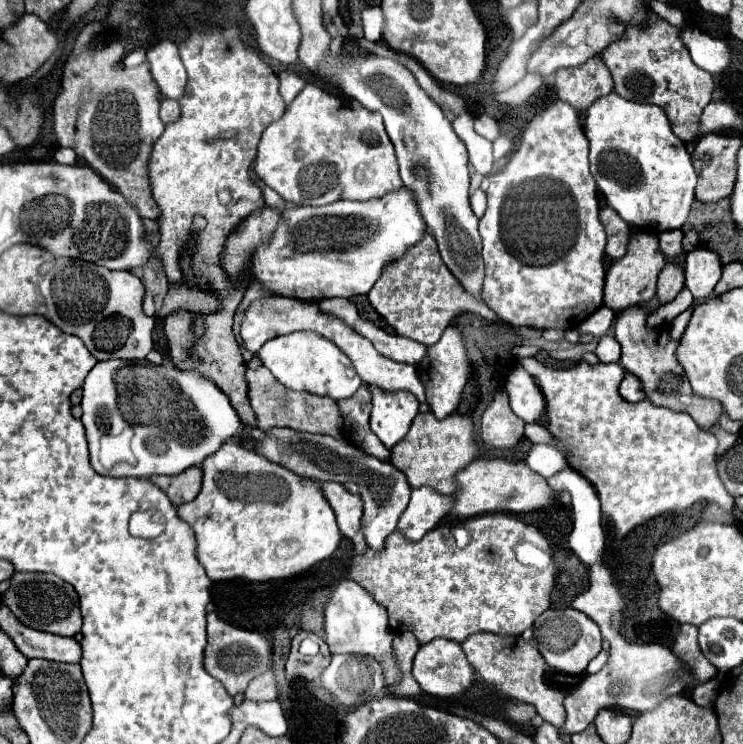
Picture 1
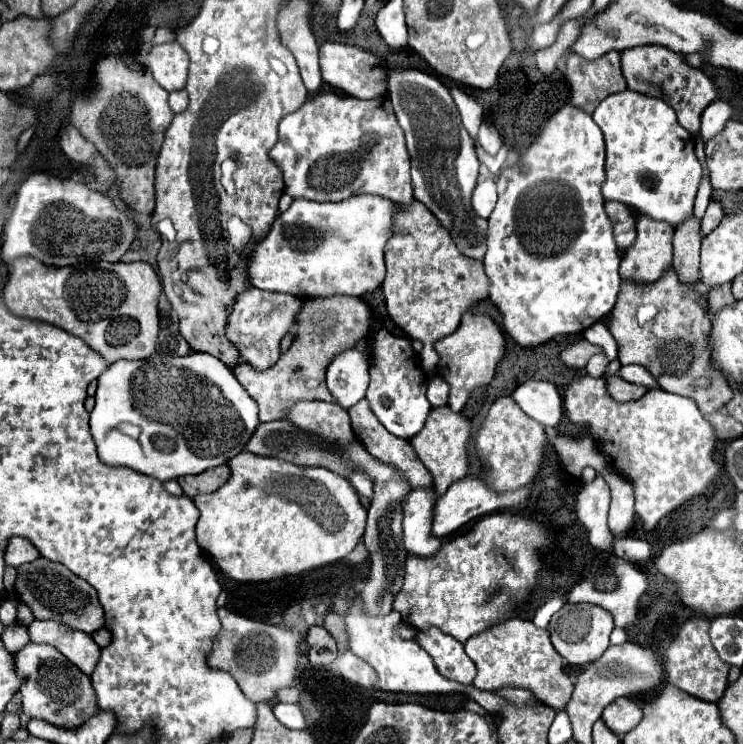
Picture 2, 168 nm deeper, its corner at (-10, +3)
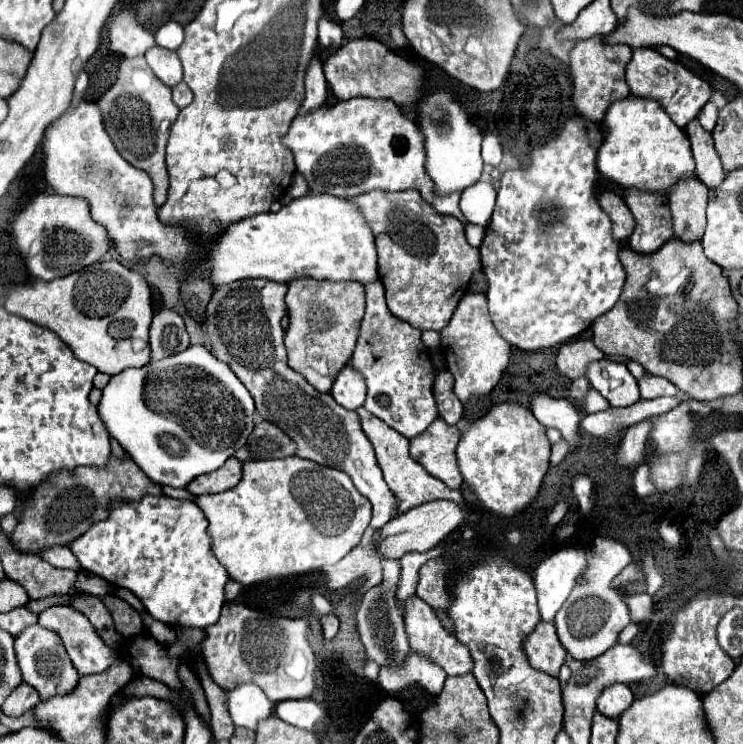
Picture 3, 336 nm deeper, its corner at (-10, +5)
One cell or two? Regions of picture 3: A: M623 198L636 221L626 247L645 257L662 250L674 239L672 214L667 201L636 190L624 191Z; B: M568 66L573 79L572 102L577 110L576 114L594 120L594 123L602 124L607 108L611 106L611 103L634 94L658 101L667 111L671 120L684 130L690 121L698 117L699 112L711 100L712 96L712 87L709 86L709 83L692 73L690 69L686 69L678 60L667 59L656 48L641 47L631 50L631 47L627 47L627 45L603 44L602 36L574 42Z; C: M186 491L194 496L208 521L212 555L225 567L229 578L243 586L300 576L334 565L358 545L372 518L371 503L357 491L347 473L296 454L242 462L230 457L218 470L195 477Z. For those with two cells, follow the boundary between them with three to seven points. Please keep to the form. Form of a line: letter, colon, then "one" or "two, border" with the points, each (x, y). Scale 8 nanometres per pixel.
A: one
B: two, border (632, 50), (630, 58), (625, 65), (625, 82), (630, 93)
C: two, border (242, 462), (241, 476), (233, 486), (216, 493), (200, 494), (194, 498)

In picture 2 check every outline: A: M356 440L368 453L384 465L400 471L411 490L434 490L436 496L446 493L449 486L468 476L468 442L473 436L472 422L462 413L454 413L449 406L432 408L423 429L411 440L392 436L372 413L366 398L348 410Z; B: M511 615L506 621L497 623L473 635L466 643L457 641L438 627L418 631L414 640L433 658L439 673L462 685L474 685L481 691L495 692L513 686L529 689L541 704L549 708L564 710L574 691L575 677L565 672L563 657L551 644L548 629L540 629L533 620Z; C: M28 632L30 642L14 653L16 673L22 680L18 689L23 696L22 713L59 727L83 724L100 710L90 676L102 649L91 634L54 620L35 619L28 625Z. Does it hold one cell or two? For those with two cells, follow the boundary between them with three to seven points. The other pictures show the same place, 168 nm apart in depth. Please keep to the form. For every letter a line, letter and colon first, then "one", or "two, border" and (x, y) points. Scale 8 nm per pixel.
A: two, border (410, 440), (410, 445), (416, 456), (432, 476), (434, 489)
B: two, border (464, 643), (463, 648), (476, 667), (476, 674), (472, 683)
C: two, border (30, 642), (51, 644), (89, 676)

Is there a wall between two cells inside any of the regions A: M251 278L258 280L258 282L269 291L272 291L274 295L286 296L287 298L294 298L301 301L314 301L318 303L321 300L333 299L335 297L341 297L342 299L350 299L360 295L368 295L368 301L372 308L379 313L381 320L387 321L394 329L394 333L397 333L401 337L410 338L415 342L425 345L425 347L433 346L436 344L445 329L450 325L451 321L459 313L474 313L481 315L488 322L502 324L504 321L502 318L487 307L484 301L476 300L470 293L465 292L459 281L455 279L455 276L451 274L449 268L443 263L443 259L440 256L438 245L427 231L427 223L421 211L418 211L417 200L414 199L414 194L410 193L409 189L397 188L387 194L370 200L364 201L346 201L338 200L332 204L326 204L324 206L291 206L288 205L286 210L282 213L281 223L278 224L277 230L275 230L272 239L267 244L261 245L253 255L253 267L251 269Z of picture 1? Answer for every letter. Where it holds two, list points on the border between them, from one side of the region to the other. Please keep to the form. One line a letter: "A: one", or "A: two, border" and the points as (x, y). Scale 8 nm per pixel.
A: two, border (428, 233), (381, 273), (368, 294)

